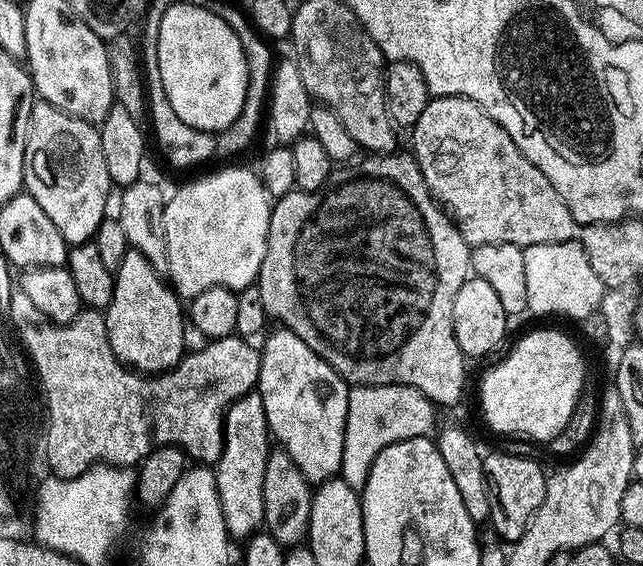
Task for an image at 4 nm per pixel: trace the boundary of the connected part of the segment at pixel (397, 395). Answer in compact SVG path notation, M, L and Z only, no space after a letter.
M389 382L349 387L346 434L339 479L346 481L351 488L363 489L374 458L378 458L378 454L386 450L388 445L419 436L431 437L437 428L435 406L428 401L426 393L419 392L411 383Z

